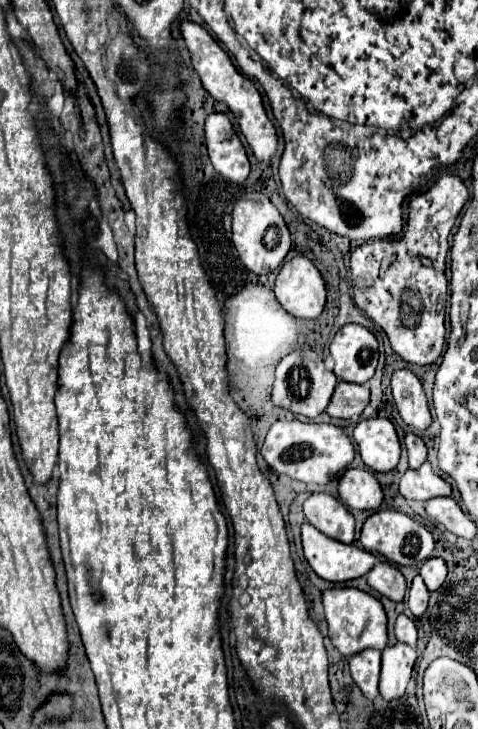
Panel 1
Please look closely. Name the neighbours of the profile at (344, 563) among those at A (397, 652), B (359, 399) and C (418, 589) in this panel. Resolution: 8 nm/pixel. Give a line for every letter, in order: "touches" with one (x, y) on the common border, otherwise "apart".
A: apart
B: apart
C: apart

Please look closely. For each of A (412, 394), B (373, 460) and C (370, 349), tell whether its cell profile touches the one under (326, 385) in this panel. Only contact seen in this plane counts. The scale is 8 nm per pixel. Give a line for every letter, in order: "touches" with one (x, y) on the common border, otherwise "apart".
A: apart
B: apart
C: touches (334, 373)

